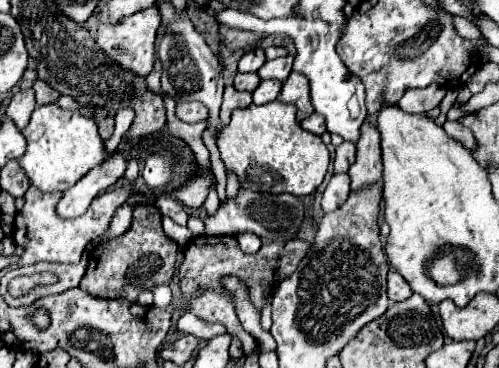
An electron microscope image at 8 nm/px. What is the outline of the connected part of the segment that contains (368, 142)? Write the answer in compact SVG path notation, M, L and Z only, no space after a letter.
M370 124L362 126L362 136L356 142L356 162L350 166L348 176L352 180L352 190L372 186L382 178L380 132Z

